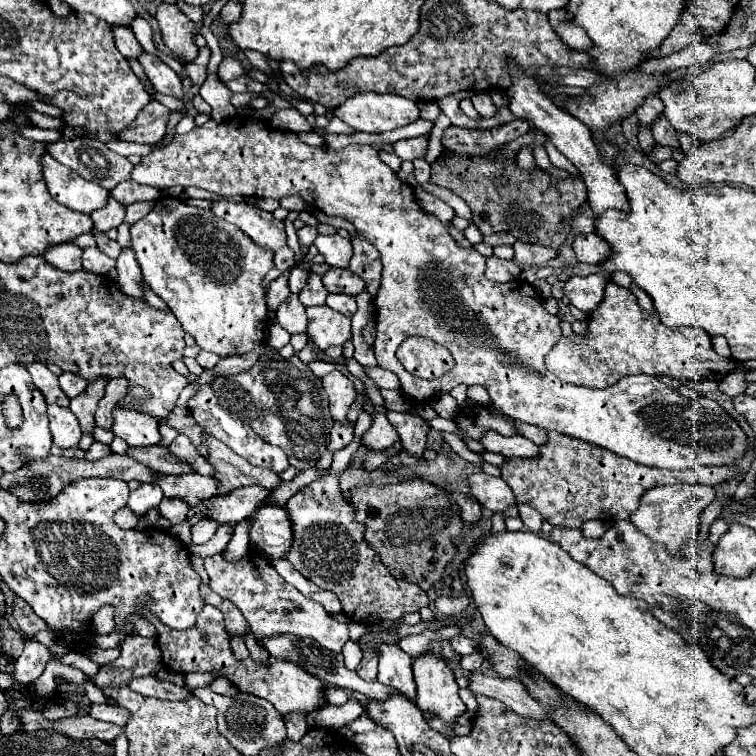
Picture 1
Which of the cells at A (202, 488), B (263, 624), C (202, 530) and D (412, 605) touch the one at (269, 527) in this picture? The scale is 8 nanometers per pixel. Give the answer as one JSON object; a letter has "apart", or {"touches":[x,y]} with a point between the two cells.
{"A":"apart","B":{"touches":[260,554]},"C":"apart","D":{"touches":[290,529]}}

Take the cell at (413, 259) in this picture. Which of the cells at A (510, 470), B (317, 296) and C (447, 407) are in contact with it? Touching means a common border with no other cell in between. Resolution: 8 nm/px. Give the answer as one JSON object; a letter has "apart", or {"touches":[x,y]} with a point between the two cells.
{"A":{"touches":[632,460]},"B":"apart","C":{"touches":[438,395]}}

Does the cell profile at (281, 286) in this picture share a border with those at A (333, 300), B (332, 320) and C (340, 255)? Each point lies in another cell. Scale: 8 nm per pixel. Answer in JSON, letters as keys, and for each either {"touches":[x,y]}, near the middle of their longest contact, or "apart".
{"A":"apart","B":"apart","C":"apart"}

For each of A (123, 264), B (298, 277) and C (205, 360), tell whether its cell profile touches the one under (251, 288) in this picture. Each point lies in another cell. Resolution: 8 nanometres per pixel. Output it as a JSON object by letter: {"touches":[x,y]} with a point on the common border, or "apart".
{"A":{"touches":[137,264]},"B":"apart","C":{"touches":[213,353]}}

